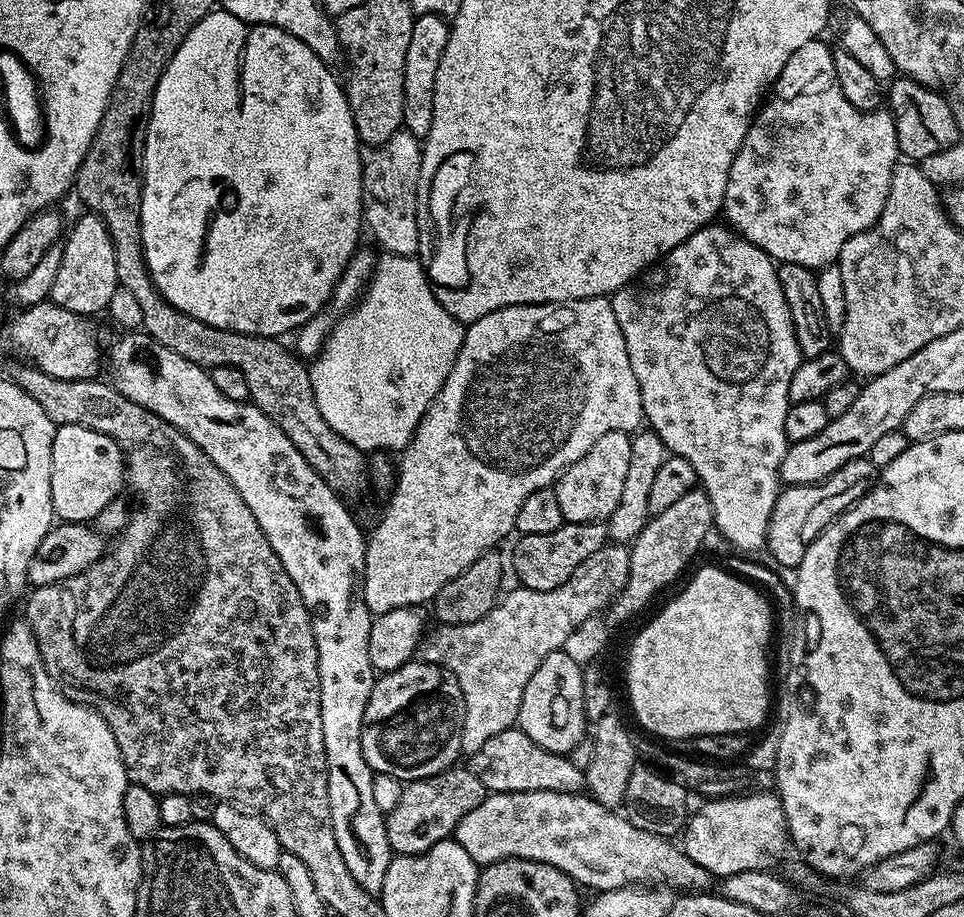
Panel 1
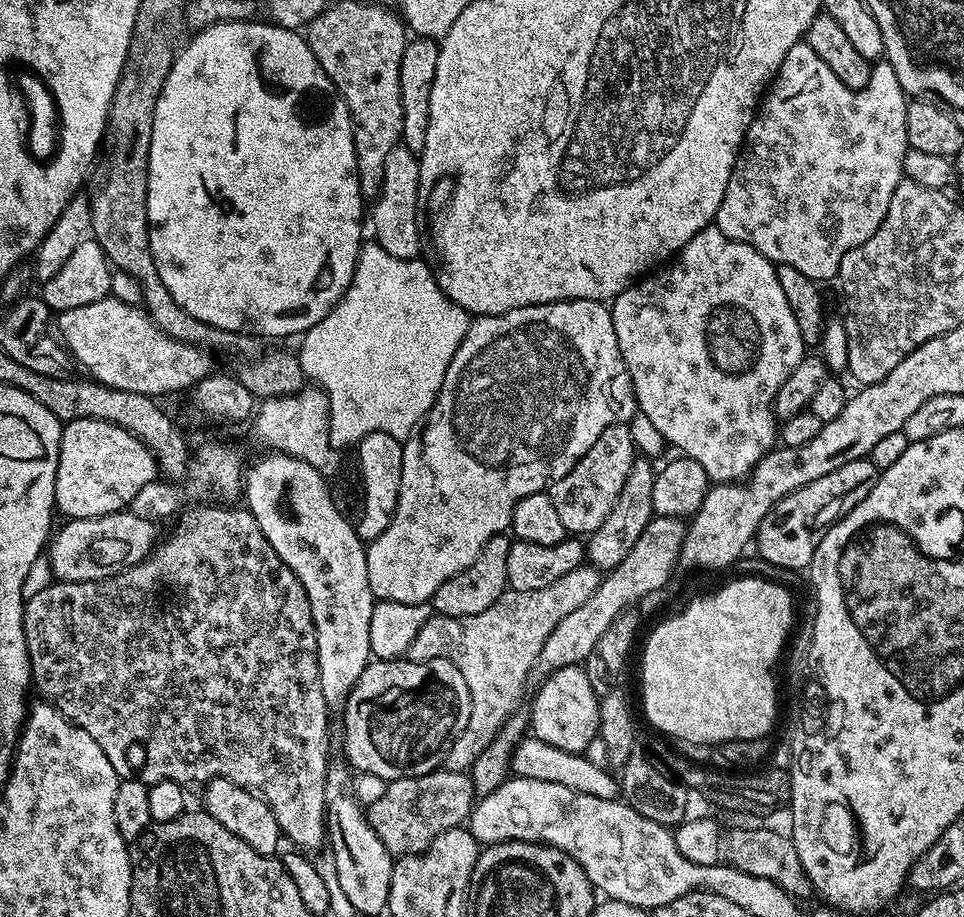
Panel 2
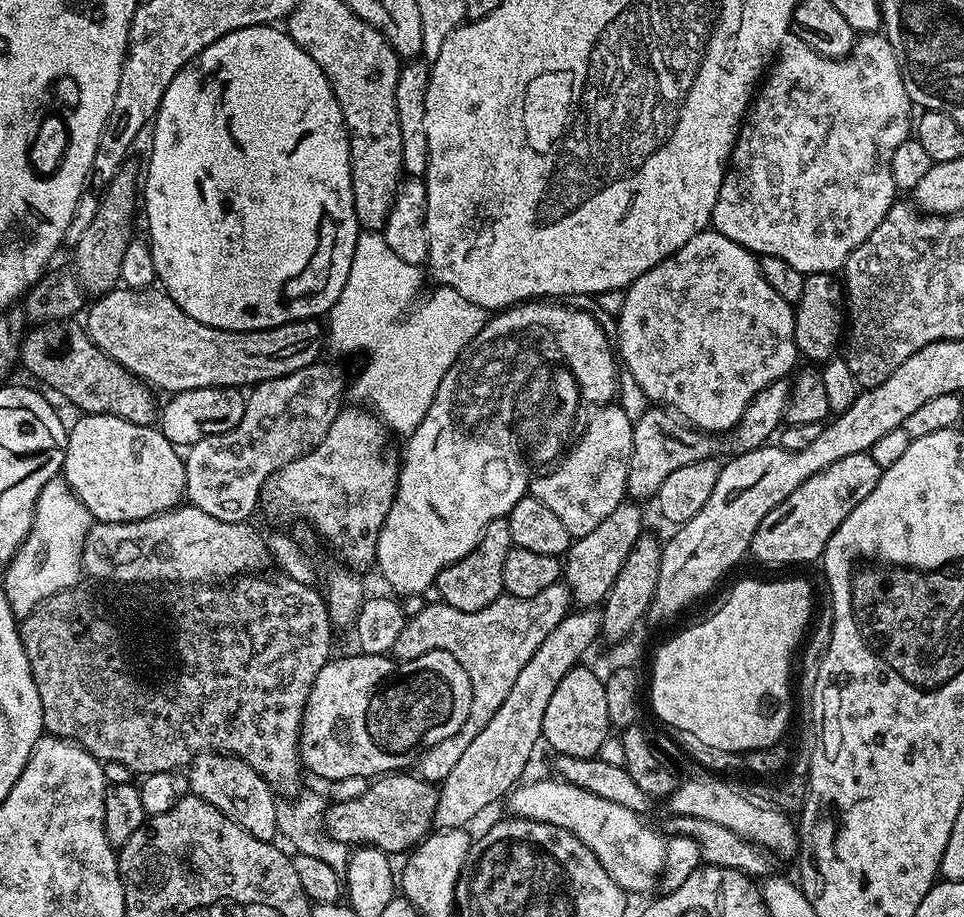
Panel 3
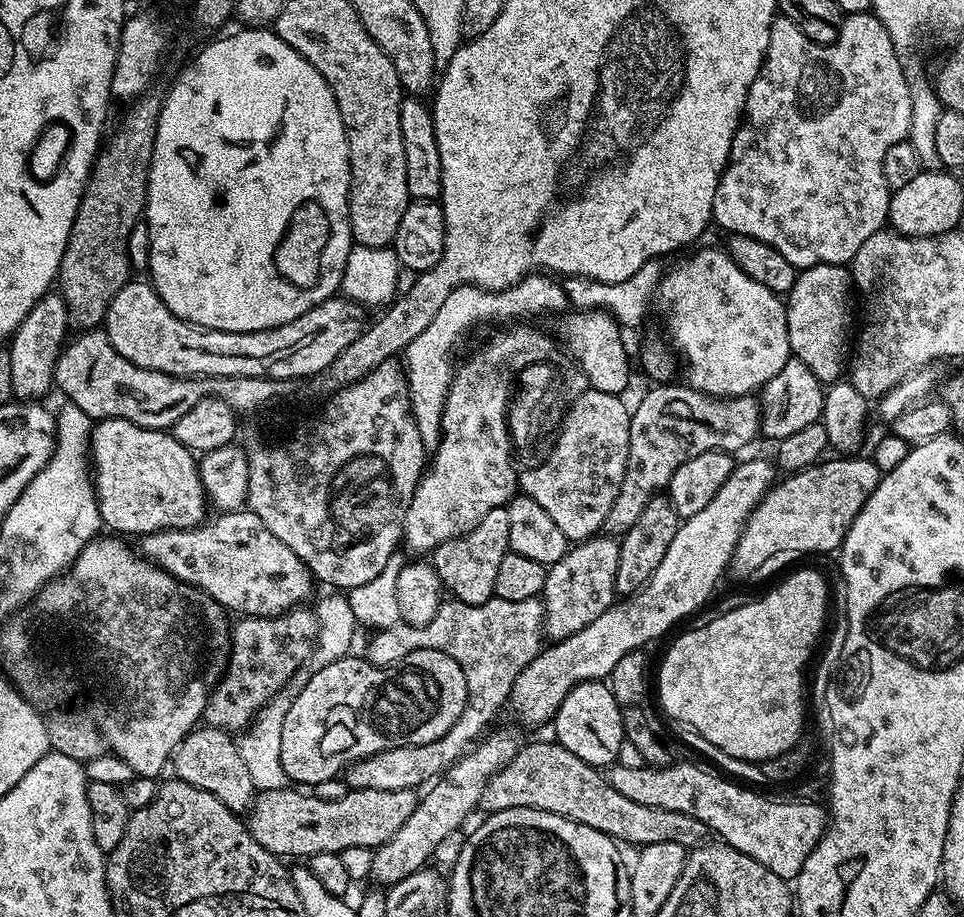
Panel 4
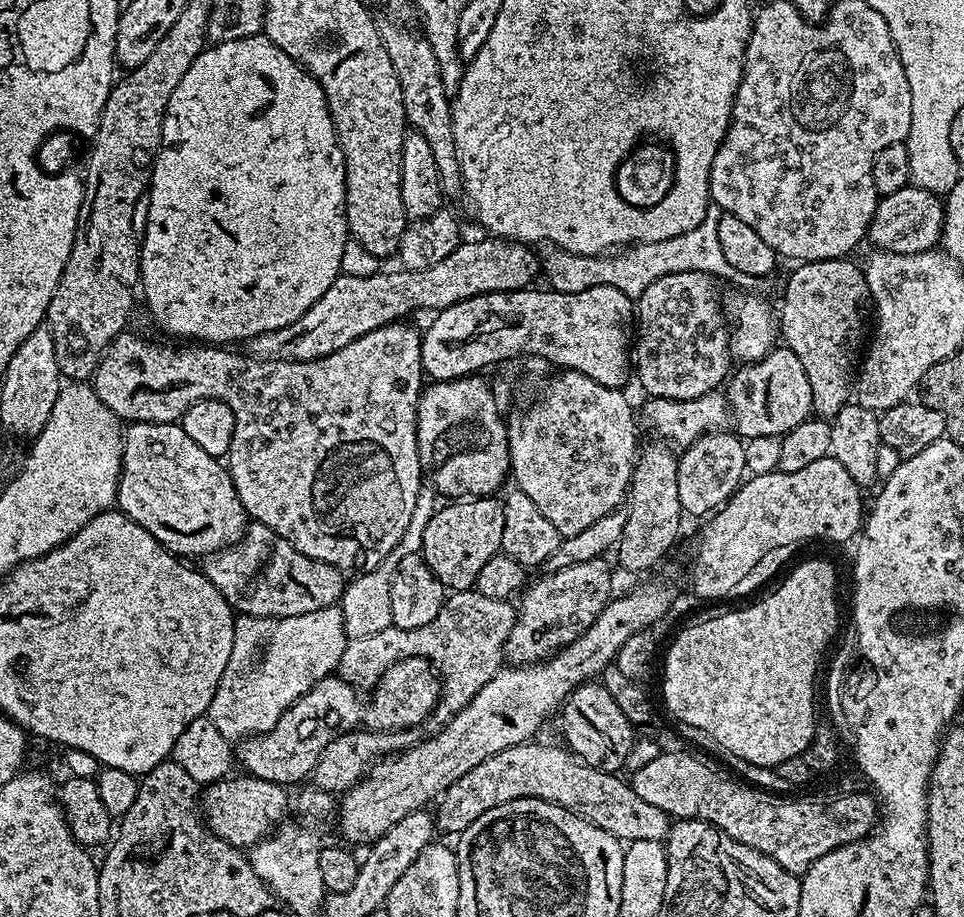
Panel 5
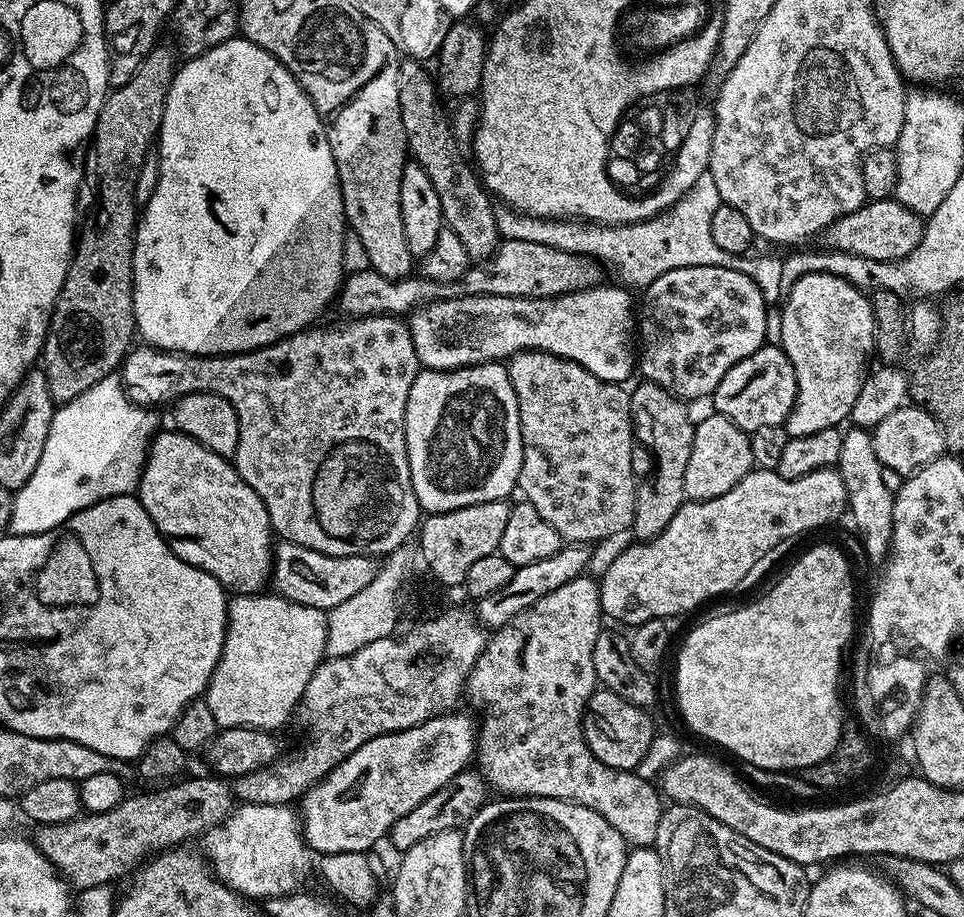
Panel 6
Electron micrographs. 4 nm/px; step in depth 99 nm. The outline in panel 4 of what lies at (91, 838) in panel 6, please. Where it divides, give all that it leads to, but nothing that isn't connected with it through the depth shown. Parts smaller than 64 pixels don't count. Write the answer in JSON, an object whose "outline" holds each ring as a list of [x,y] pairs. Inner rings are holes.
{"outline":[[[285,786],[278,790],[260,792],[246,812],[248,833],[275,856],[307,858],[323,852],[347,853],[347,848],[381,848],[414,814],[418,796],[411,788],[406,790],[370,790],[353,788],[344,797],[323,801],[304,790]]]}

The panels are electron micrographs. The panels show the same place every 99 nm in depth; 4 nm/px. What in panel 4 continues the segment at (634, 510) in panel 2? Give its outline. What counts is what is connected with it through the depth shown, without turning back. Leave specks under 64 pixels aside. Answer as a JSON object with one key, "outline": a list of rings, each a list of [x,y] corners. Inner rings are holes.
{"outline":[[[597,534],[591,540],[582,540],[569,547],[568,553],[548,568],[542,603],[543,635],[549,641],[565,640],[568,636],[578,634],[578,630],[590,626],[590,622],[594,622],[598,614],[602,614],[614,603],[618,596],[616,575],[619,549],[619,539],[608,534]]]}

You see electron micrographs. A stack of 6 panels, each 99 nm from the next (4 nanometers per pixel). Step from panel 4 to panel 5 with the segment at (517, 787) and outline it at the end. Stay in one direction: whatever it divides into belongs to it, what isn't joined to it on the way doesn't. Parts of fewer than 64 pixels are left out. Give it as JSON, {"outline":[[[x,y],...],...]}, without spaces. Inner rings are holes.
{"outline":[[[536,743],[510,746],[486,758],[486,762],[478,762],[474,770],[462,774],[462,778],[458,778],[458,782],[451,784],[439,797],[434,808],[435,827],[439,831],[441,828],[444,832],[459,834],[470,826],[470,822],[474,822],[474,818],[482,818],[482,814],[486,814],[486,810],[494,810],[494,806],[506,806],[506,802],[522,798],[538,798],[578,814],[621,842],[667,841],[673,817],[658,810],[658,806],[638,798],[627,779],[619,780],[619,775],[592,768],[559,743]]]}

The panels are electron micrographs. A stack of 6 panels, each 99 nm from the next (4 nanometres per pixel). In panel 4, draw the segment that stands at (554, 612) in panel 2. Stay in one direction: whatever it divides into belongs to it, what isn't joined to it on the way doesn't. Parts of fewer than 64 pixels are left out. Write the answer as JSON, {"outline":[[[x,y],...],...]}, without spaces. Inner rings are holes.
{"outline":[[[455,598],[441,603],[433,620],[428,625],[414,626],[399,622],[389,628],[381,628],[368,644],[366,659],[372,664],[381,666],[395,666],[407,661],[414,650],[419,648],[433,648],[442,650],[462,666],[462,674],[466,676],[466,690],[468,701],[454,726],[442,734],[434,742],[426,742],[409,748],[395,748],[377,756],[360,760],[356,764],[348,765],[343,773],[342,780],[349,789],[369,788],[370,790],[413,790],[419,789],[419,784],[427,785],[443,776],[444,771],[456,763],[465,752],[469,751],[481,739],[482,733],[489,727],[488,722],[499,712],[500,706],[507,703],[507,698],[512,690],[512,683],[516,675],[533,660],[542,650],[542,633],[544,631],[544,606],[539,599],[526,602],[506,602],[495,598],[481,604],[463,604]]]}

